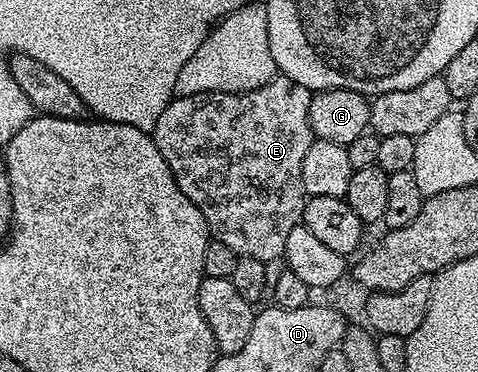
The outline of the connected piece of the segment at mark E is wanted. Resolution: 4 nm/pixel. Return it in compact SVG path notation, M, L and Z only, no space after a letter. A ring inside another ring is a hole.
M276 76L269 84L244 94L205 92L184 98L176 96L165 112L157 116L153 131L157 152L165 156L165 164L169 164L177 180L177 188L197 204L214 241L229 244L237 255L265 263L283 258L289 232L302 223L305 195L301 184L301 164L313 141L309 124L311 96L312 91L301 84Z

